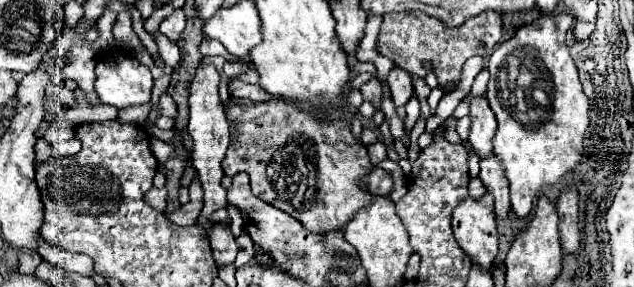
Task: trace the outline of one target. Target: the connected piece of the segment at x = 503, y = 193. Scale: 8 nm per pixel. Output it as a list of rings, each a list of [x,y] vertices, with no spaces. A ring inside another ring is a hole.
[[[495,155],[485,161],[479,161],[479,165],[481,165],[479,179],[483,181],[483,185],[495,199],[495,217],[497,217],[497,221],[505,221],[509,217],[511,203],[509,203],[509,187],[505,181],[505,175],[501,171],[503,167],[499,165],[499,159]]]

